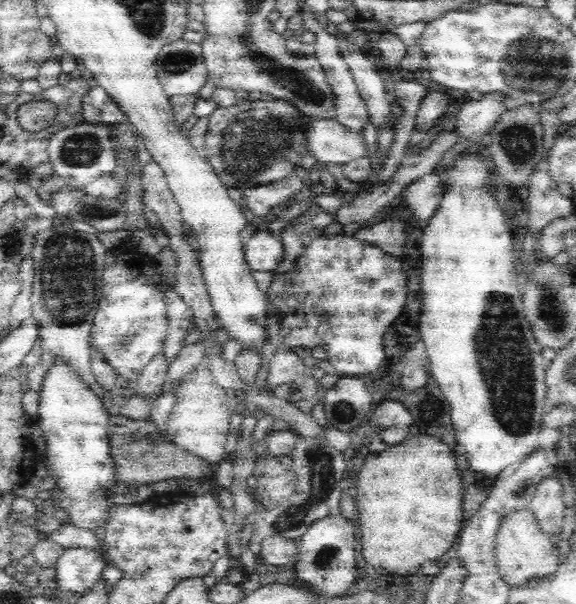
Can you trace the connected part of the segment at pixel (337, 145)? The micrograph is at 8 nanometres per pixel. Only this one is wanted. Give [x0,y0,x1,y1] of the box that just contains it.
[305,119,368,164]

